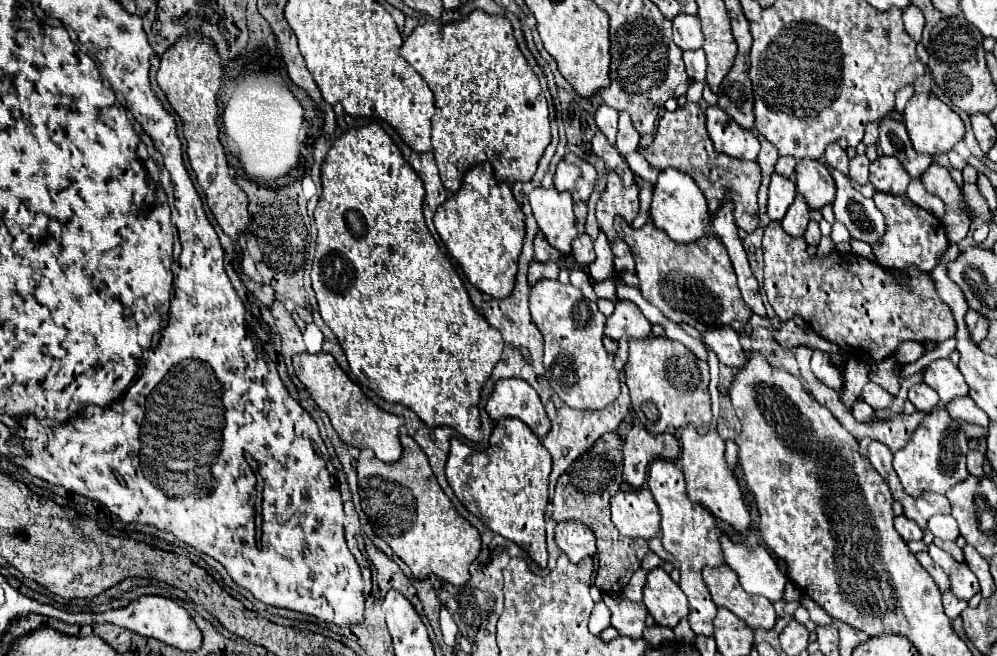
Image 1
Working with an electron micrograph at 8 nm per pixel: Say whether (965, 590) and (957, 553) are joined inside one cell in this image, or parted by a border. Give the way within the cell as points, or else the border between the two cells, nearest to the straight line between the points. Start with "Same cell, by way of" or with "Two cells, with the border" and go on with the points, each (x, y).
Two cells, with the border (933, 544), (941, 548), (941, 550), (947, 552), (947, 554), (950, 554), (957, 562), (964, 563)

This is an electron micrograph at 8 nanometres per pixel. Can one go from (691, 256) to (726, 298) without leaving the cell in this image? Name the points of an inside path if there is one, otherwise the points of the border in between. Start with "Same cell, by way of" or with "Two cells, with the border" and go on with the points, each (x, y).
Same cell, by way of (708, 277)

